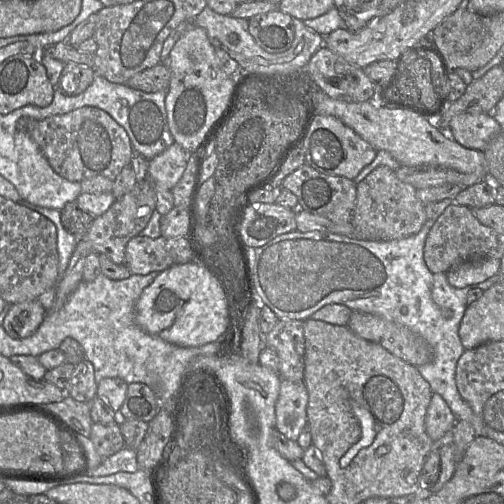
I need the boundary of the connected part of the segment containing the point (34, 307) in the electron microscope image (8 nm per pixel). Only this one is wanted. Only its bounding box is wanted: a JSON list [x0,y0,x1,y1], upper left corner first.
[3,299,46,339]

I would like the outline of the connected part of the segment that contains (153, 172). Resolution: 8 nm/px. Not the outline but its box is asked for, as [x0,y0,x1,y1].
[148,143,191,190]

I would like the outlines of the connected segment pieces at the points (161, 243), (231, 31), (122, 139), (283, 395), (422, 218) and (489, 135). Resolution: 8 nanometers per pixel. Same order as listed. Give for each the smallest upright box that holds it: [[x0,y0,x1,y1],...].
[[125,234,192,274],[193,6,325,78],[16,106,134,182],[276,378,308,441],[351,166,427,241],[449,114,501,151]]

